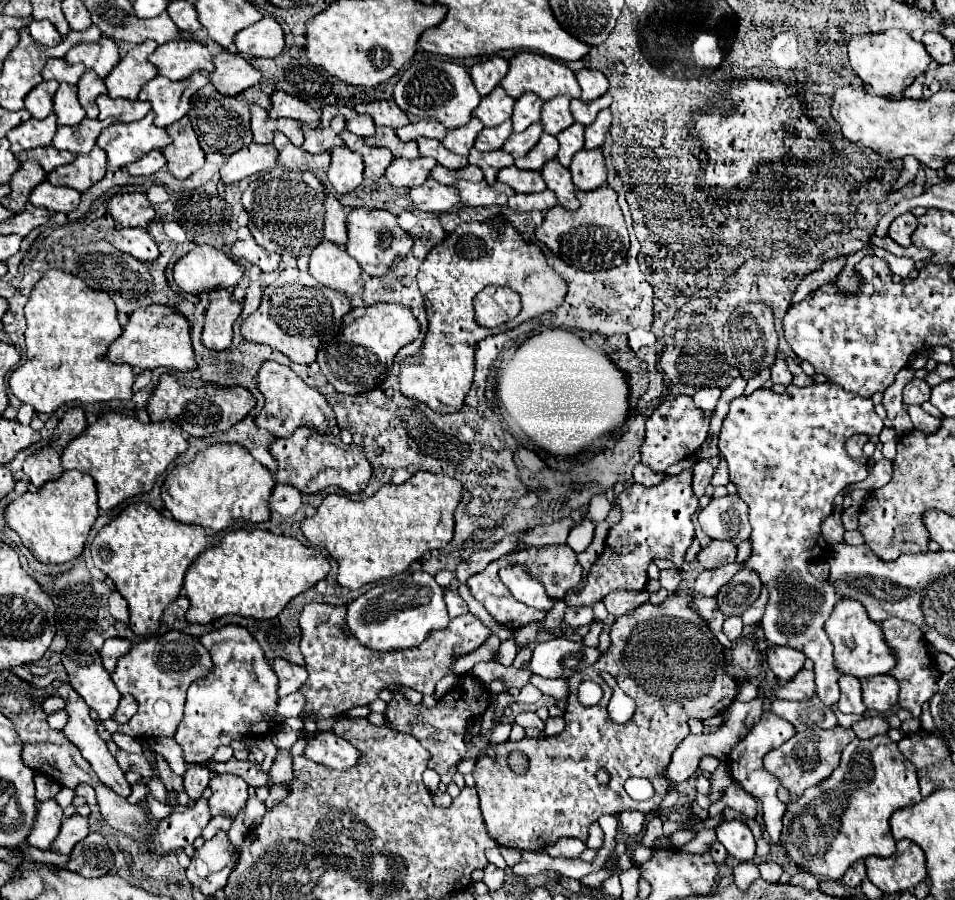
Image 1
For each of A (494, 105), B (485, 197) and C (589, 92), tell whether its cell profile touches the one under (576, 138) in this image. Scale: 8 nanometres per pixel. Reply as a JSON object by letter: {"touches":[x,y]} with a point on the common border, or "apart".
{"A":"apart","B":"apart","C":"apart"}

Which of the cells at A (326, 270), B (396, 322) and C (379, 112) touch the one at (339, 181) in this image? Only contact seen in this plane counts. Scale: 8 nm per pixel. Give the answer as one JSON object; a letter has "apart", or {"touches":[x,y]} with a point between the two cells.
{"A":"apart","B":"apart","C":"apart"}

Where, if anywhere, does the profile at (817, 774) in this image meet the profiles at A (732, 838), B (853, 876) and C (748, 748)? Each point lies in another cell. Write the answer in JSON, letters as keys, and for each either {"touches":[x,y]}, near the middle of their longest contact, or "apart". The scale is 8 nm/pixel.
{"A":"apart","B":"apart","C":{"touches":[769,752]}}

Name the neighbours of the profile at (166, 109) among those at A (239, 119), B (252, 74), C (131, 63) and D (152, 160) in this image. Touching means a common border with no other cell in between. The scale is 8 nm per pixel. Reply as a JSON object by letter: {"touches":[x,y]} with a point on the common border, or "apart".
{"A":{"touches":[192,96]},"B":{"touches":[206,76]},"C":{"touches":[144,85]},"D":"apart"}

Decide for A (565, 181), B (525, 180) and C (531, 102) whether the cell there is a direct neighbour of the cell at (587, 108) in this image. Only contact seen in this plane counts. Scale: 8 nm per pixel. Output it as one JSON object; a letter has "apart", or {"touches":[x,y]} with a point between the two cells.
{"A":"apart","B":"apart","C":"apart"}

